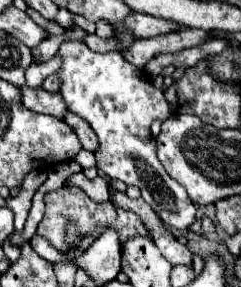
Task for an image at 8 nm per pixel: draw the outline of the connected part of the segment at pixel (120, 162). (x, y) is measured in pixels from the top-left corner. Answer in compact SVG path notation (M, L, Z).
M64 41L60 55L64 57L58 71L62 77L60 95L64 97L68 109L84 117L100 137L100 153L96 153L98 169L112 179L140 187L142 199L172 229L190 229L196 221L196 207L186 195L186 189L166 175L156 157L156 139L150 133L154 119L170 117L164 93L154 87L148 77L144 81L144 73L128 63L118 51L94 53L82 41Z

